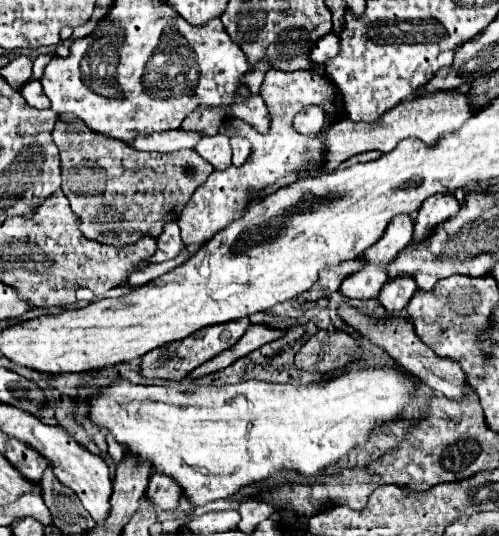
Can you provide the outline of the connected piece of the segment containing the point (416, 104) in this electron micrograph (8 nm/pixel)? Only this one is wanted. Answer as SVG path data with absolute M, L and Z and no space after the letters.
M440 91L436 95L428 95L418 101L404 101L396 107L392 107L386 115L382 115L376 123L354 123L350 119L338 119L332 123L332 127L324 135L324 165L322 171L336 171L336 167L346 161L352 155L364 153L364 151L382 151L390 153L402 139L406 137L418 137L424 143L432 145L438 141L440 135L452 133L464 125L466 119L472 117L470 99L466 93L454 93L454 91Z

